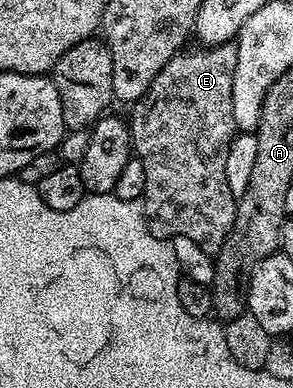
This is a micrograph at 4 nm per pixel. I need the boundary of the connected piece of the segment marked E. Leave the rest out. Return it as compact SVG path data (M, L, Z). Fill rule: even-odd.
M232 42L229 44L195 46L192 52L187 51L180 50L173 59L165 62L161 74L157 74L157 78L153 78L151 89L141 99L134 101L132 108L135 109L132 110L131 116L129 115L131 146L134 155L145 166L145 190L143 191L142 199L143 211L147 214L147 223L152 234L164 238L173 236L193 238L193 242L197 242L197 246L201 246L201 250L215 254L218 253L220 246L231 232L231 227L235 221L235 205L237 203L233 190L229 190L229 181L225 178L225 158L229 154L229 146L233 142L233 138L237 135L235 119L233 118L233 70L237 70L237 46Z

